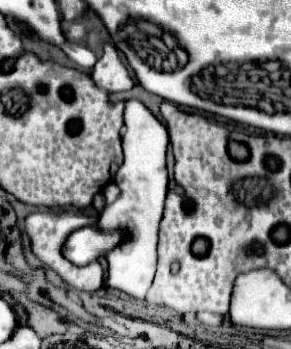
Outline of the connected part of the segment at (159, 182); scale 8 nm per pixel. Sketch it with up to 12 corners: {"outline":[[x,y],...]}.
{"outline":[[139,100],[123,114],[121,198],[97,228],[107,288],[143,300],[155,276],[169,184],[167,128]]}

